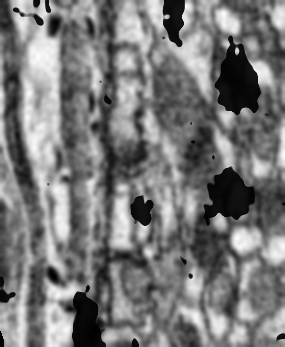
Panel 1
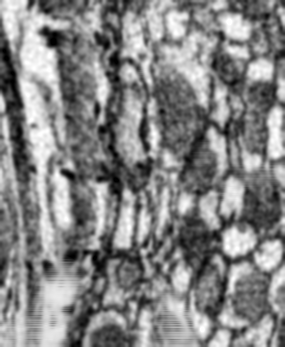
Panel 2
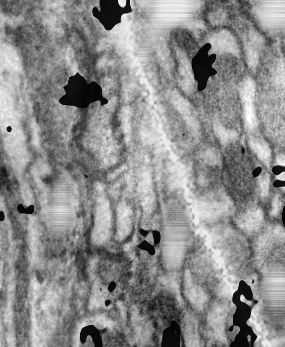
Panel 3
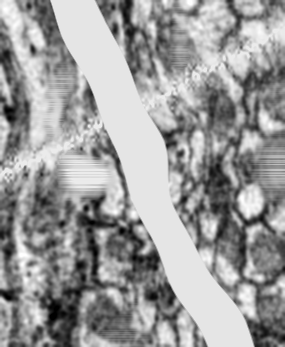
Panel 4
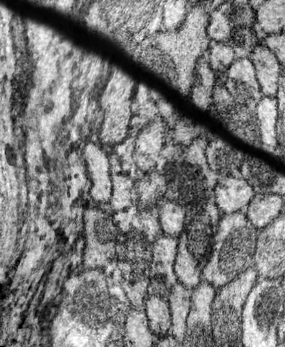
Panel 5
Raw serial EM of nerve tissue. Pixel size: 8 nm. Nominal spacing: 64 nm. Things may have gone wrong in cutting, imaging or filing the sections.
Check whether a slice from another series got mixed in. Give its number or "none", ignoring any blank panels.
none

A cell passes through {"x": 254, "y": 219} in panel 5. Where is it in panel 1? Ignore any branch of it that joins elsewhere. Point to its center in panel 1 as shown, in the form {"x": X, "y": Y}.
{"x": 278, "y": 250}

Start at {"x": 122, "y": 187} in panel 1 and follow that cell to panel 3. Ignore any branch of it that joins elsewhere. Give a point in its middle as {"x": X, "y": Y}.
{"x": 101, "y": 235}

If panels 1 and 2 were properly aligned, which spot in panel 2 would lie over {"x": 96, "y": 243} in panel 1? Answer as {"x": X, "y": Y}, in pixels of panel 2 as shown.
{"x": 101, "y": 242}

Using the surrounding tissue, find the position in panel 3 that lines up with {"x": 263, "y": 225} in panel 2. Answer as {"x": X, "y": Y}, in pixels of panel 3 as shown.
{"x": 242, "y": 197}

